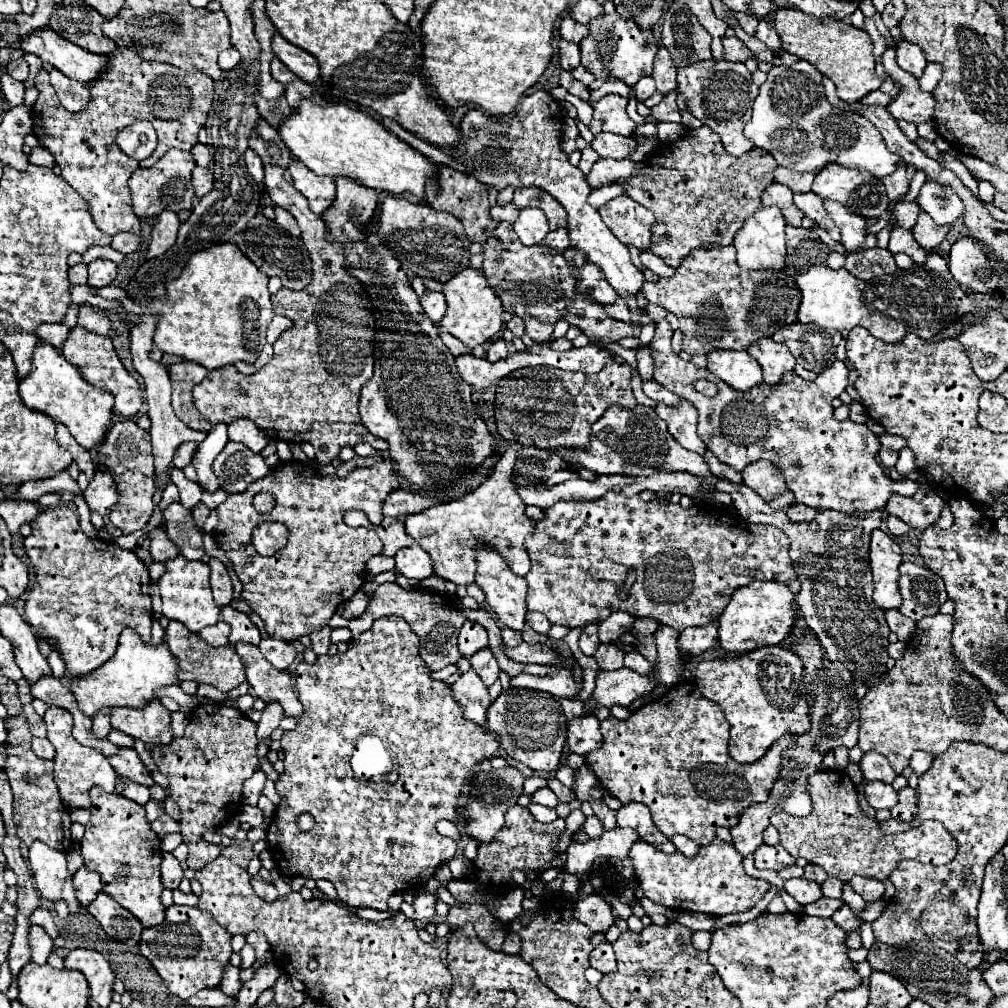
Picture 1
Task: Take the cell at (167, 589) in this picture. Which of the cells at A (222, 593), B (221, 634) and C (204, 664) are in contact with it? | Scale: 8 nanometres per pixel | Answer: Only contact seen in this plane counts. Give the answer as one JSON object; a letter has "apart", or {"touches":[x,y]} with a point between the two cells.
{"A":{"touches":[210,587]},"B":{"touches":[208,625]},"C":{"touches":[183,625]}}

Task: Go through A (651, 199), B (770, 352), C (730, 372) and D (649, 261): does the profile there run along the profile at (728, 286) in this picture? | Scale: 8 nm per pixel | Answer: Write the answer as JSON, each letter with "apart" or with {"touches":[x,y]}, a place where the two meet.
{"A":{"touches":[704,248]},"B":{"touches":[758,341]},"C":{"touches":[726,349]},"D":{"touches":[673,274]}}

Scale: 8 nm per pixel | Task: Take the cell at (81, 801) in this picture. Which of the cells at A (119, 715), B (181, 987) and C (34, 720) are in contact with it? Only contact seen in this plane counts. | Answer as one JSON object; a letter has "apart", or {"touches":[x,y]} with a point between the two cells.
{"A":"apart","B":"apart","C":{"touches":[45,725]}}

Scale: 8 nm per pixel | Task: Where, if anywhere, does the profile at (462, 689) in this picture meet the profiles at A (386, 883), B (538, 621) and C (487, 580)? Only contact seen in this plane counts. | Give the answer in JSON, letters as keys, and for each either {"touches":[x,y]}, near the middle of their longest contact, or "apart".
{"A":{"touches":[462,709]},"B":"apart","C":"apart"}

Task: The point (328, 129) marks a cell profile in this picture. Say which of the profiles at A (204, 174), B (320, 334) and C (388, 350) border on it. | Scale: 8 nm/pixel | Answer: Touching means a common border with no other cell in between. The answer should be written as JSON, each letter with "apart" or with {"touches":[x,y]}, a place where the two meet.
{"A":"apart","B":{"touches":[284,143]},"C":{"touches":[358,181]}}

